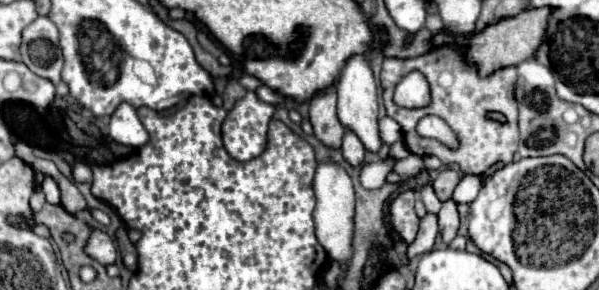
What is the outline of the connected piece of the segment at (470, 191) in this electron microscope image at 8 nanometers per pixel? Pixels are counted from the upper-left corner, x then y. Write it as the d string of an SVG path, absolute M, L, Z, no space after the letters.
M464 174L464 176L462 176L462 180L458 182L456 190L454 190L452 200L454 200L456 204L460 204L460 202L470 204L470 202L478 196L480 188L482 188L482 178L480 178L480 176L470 176L470 174Z

